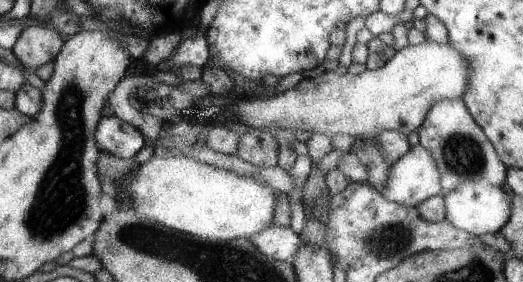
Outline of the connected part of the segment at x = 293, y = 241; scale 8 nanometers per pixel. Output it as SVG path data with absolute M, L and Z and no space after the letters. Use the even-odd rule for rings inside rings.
M269 223L247 240L255 245L260 253L273 260L287 261L294 256L301 240L291 227L279 227Z

